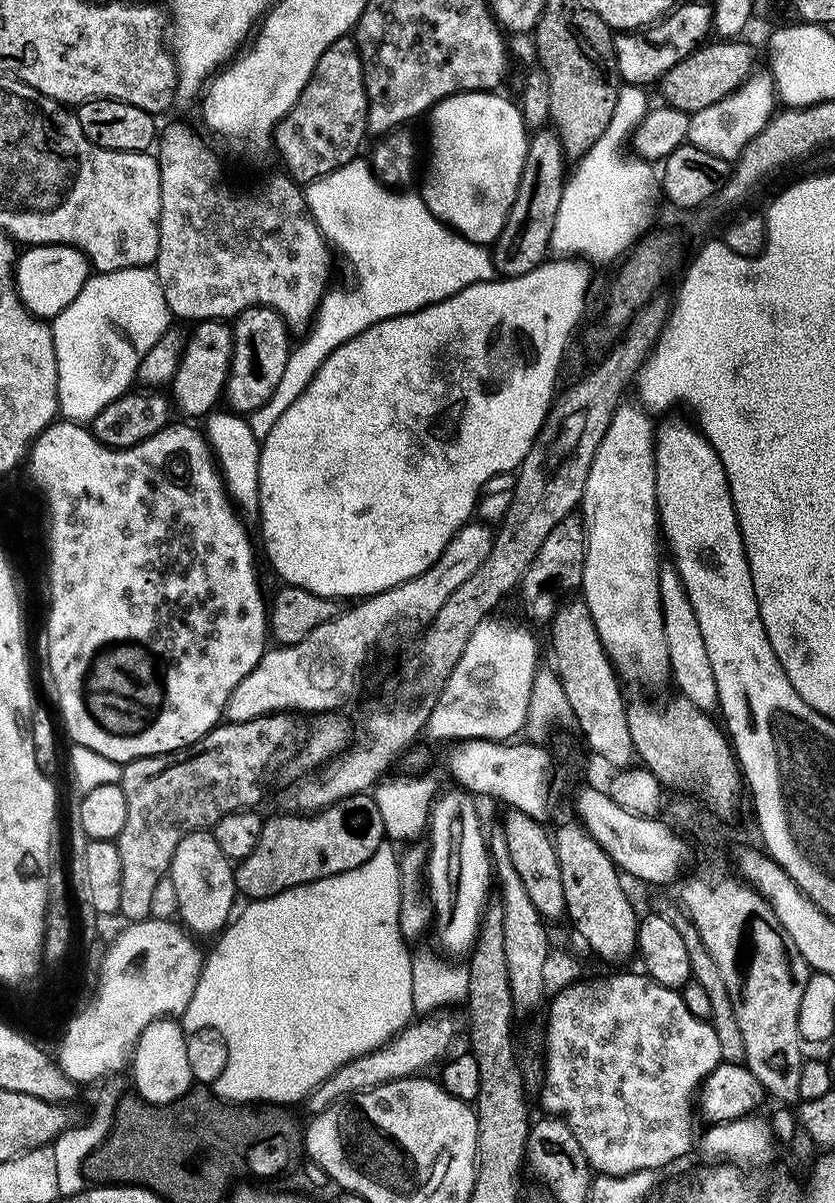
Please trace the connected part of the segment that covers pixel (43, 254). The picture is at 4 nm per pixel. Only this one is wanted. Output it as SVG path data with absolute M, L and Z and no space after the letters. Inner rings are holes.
M34 244L25 247L16 261L14 279L20 301L37 318L55 318L74 298L78 290L88 281L90 265L74 246L65 244Z

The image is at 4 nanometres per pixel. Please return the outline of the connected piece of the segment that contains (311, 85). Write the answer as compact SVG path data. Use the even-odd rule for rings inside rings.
M351 35L335 40L318 58L318 66L306 82L298 102L278 122L274 133L274 148L284 159L287 175L297 184L307 186L312 181L346 166L361 155L360 147L368 131L368 99L364 85L362 58Z

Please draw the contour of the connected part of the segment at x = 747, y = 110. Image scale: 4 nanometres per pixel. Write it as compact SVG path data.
M767 71L759 72L749 76L741 88L722 98L722 102L714 102L714 106L706 106L706 110L691 113L687 143L723 160L735 162L750 138L766 127L778 108L776 85L772 83L771 75Z

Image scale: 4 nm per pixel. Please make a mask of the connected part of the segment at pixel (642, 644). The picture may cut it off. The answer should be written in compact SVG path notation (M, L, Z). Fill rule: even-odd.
M621 403L610 418L610 426L606 426L606 434L602 434L602 442L594 454L594 462L590 462L590 474L586 478L582 515L588 529L588 545L582 598L590 610L604 652L612 659L617 673L625 681L667 685L670 654L666 650L666 630L662 626L662 602L658 590L662 557L656 510L656 433L653 417L639 403L628 403Z

